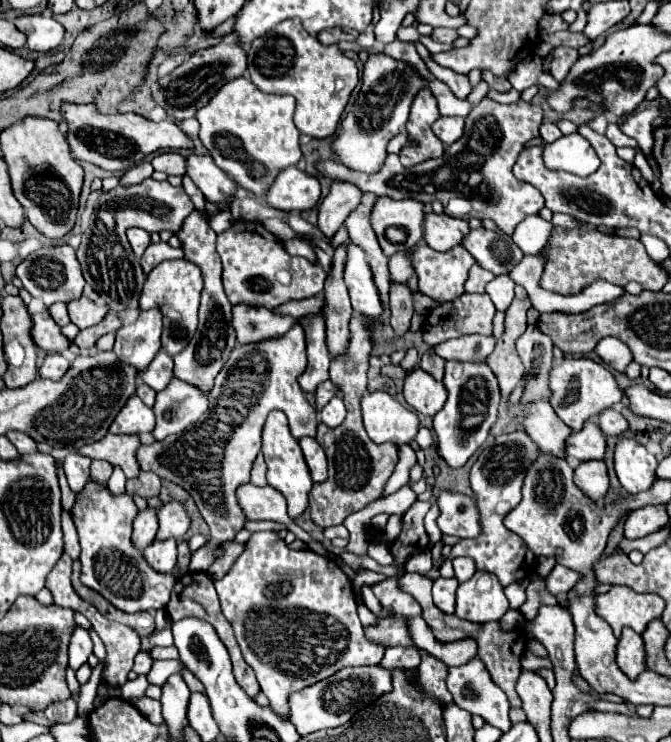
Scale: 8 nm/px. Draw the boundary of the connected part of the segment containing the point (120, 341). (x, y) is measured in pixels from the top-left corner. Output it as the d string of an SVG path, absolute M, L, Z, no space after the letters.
M157 308L141 310L139 318L117 330L113 352L121 362L133 364L137 370L145 370L155 354L161 350L161 322L163 314Z

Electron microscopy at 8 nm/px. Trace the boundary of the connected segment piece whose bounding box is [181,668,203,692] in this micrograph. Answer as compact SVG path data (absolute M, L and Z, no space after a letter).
M183 668L183 670L181 670L181 676L185 678L185 682L187 682L187 686L189 686L191 692L203 692L203 684L201 684L201 680L199 680L195 674L191 674L191 670Z

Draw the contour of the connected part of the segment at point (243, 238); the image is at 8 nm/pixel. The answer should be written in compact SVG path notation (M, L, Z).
M235 220L229 230L217 236L217 252L223 262L223 286L229 302L277 308L289 300L303 300L321 294L325 282L321 264L311 264L305 258L287 254L277 236L273 236L261 222L255 224L257 228L251 228L249 224Z

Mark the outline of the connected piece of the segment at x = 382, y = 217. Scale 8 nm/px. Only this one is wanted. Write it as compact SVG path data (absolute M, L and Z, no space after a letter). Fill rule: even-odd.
M377 198L373 210L371 210L371 226L377 234L377 240L381 244L381 250L385 256L393 256L395 252L405 252L411 246L419 244L423 240L423 204L415 200L399 200L391 202L389 198ZM387 228L401 228L405 230L407 238L401 244L391 244L385 236Z

